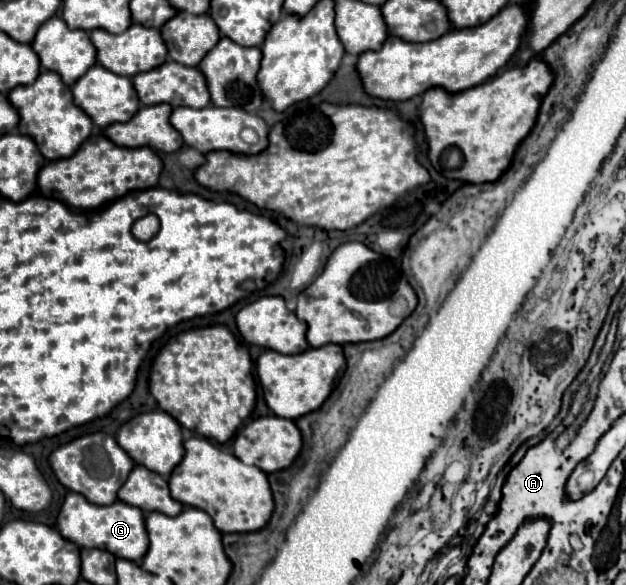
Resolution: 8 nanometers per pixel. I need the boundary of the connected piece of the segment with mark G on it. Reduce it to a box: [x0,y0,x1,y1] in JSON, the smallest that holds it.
[56,493,148,561]

